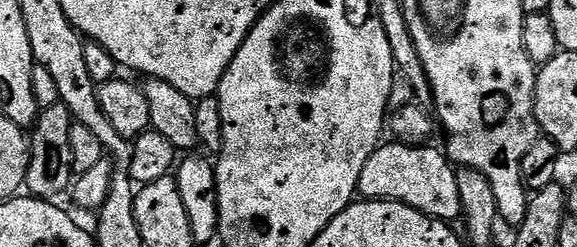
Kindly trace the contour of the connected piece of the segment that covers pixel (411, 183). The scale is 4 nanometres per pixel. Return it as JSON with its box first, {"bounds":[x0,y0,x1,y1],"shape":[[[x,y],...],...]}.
{"bounds":[358,142,461,222],"shape":[[[400,142],[382,143],[367,158],[367,166],[363,166],[363,174],[359,174],[358,193],[366,200],[394,200],[400,204],[411,206],[422,212],[424,216],[432,216],[435,220],[453,222],[461,216],[461,198],[457,185],[457,174],[448,155],[430,146],[410,146]]]}

